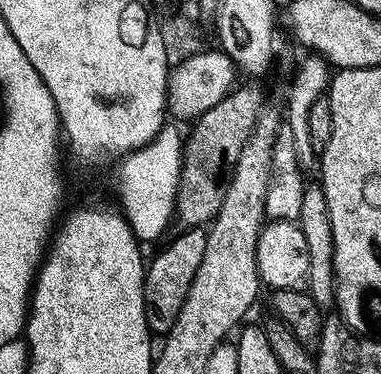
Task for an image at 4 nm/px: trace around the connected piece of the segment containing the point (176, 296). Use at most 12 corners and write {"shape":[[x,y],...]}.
{"shape":[[185,228],[144,271],[153,334],[174,327],[207,232]]}

